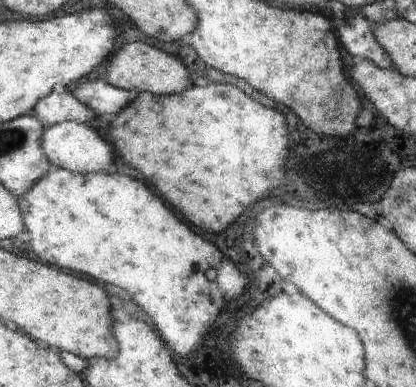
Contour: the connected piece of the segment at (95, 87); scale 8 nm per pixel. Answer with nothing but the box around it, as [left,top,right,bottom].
[71,79,134,115]

